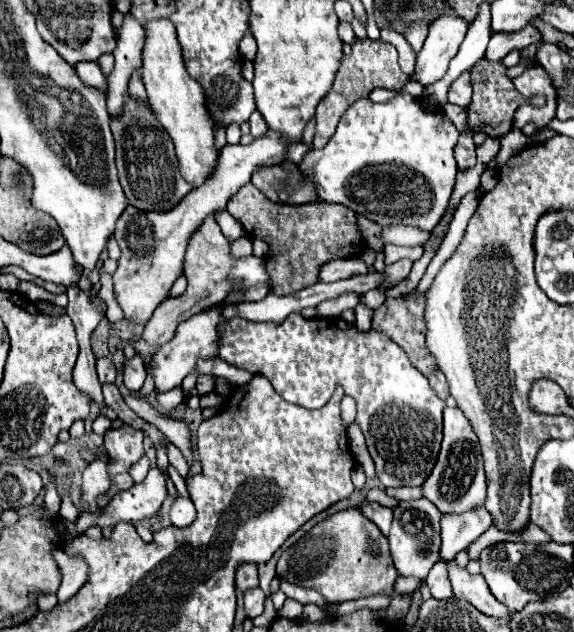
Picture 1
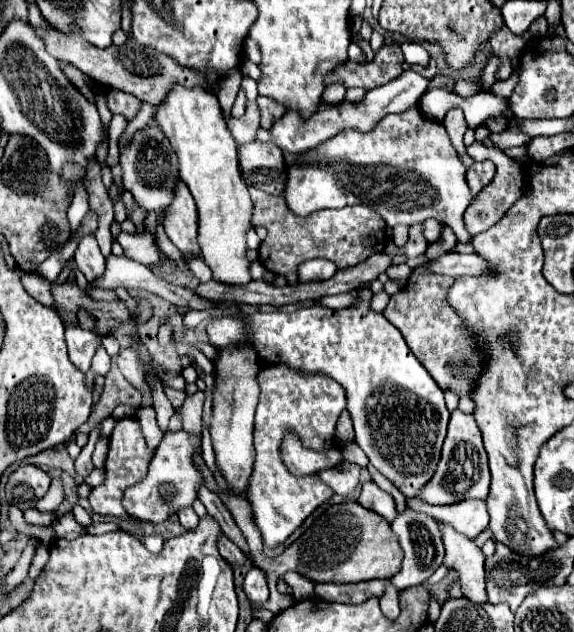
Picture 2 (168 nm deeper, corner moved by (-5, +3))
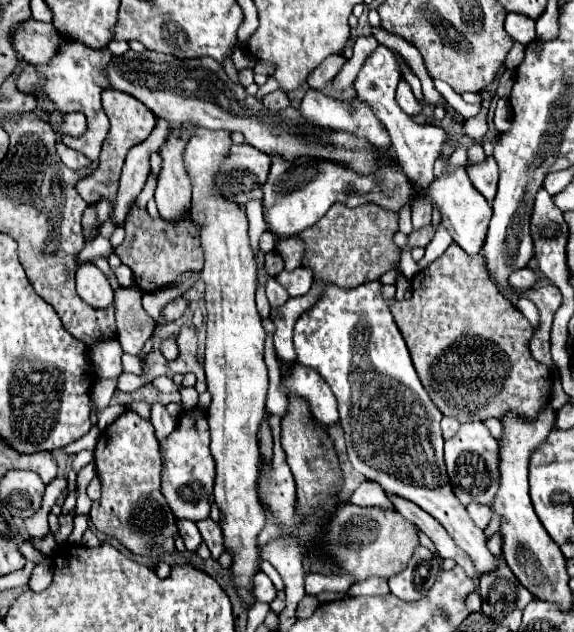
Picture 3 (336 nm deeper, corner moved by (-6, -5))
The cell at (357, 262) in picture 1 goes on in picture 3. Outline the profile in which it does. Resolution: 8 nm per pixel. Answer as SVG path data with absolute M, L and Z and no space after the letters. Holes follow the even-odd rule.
M300 266L294 272L286 272L286 270L280 272L276 280L288 290L290 296L304 296L312 286L312 272L310 268Z

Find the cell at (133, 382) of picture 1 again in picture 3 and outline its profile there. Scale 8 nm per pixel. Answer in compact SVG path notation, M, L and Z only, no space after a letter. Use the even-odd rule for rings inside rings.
M108 340L106 344L92 344L90 358L98 378L118 378L122 374L122 348L118 340Z

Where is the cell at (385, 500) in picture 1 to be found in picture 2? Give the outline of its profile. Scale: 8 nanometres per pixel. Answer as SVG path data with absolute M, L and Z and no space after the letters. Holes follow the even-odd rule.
M455 410L451 412L449 432L443 442L439 468L431 484L423 488L419 498L429 504L453 504L469 498L485 500L487 494L489 494L489 466L487 466L487 452L481 440L481 430L477 428L473 414L463 414L461 410Z

